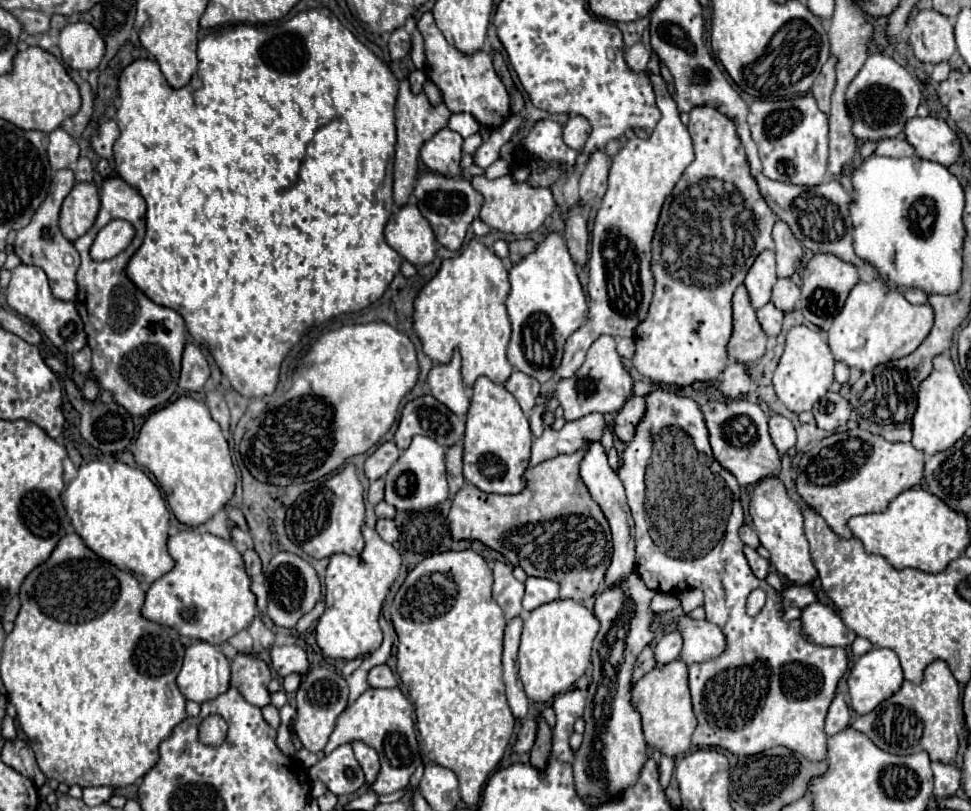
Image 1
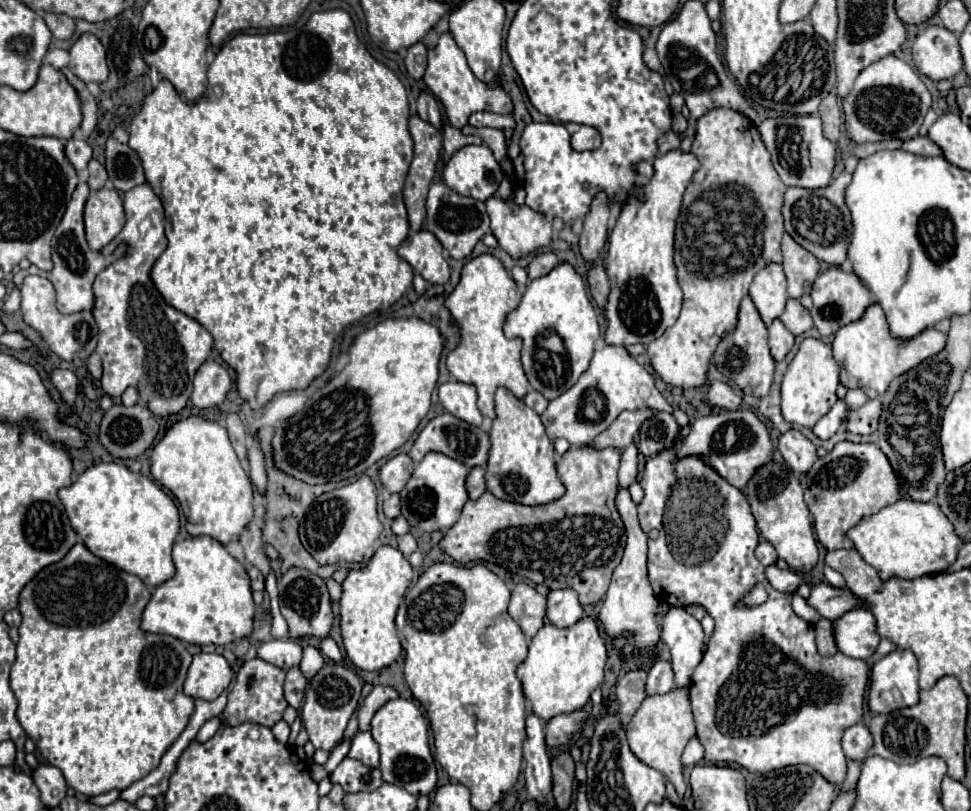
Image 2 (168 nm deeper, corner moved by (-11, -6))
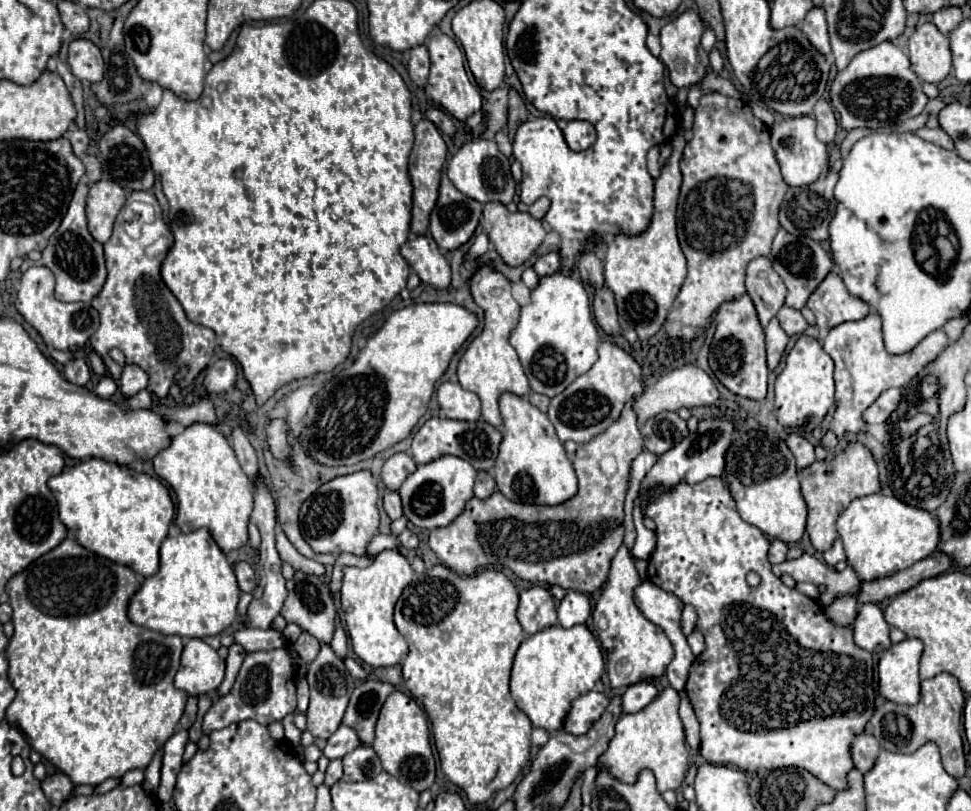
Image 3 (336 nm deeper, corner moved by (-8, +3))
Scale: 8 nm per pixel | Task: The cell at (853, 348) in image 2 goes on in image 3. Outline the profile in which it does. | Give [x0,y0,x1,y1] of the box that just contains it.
[823,312,949,438]

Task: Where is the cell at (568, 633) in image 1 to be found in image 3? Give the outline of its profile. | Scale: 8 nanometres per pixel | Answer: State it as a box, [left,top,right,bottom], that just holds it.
[511,624,605,730]

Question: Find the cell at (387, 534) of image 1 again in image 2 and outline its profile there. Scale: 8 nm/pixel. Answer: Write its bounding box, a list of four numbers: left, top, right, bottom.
[398,533,418,557]

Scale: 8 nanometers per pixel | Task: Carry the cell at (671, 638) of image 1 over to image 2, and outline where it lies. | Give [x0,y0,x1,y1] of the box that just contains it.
[646,659,674,695]

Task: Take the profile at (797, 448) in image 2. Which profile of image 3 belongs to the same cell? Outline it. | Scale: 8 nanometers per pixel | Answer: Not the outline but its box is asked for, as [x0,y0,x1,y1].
[785,432,815,470]

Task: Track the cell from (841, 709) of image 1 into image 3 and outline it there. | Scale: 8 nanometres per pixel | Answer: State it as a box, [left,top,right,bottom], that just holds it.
[851,730,879,772]

